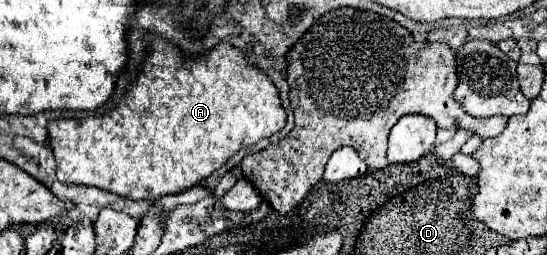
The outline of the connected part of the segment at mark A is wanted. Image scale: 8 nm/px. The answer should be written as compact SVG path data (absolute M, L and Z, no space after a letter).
M162 39L148 41L152 43L152 53L140 77L132 83L116 109L102 117L50 121L48 135L56 157L58 181L92 185L134 201L160 199L200 185L234 153L284 129L286 111L278 87L230 43L220 43L206 57L188 61Z

